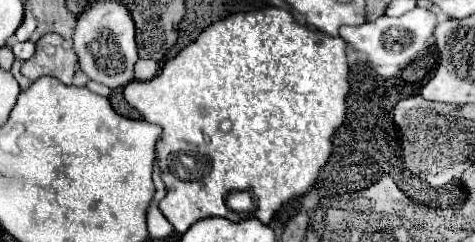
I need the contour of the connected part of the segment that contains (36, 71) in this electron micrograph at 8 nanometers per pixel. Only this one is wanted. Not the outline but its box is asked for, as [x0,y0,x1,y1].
[22,33,76,85]

